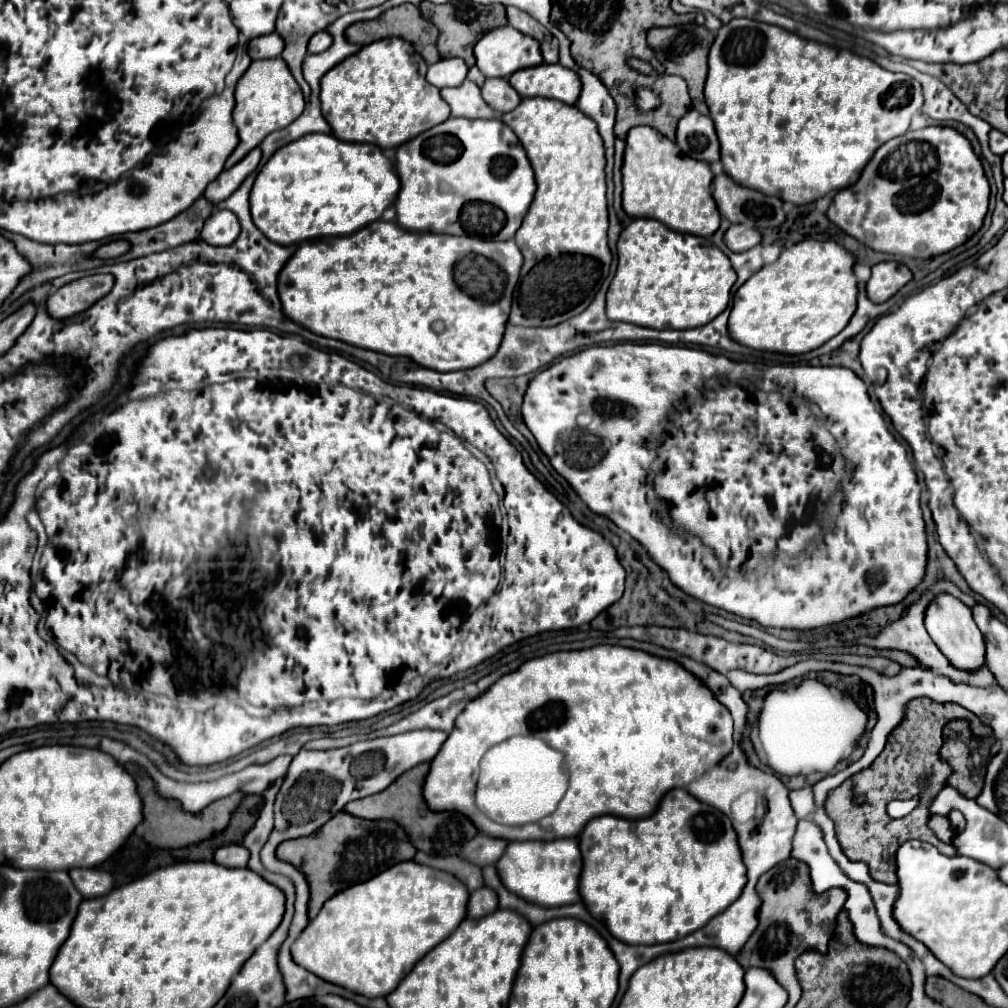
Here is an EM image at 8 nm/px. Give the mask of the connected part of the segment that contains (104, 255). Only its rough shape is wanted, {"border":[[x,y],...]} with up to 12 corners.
{"border":[[127,241],[101,245],[91,257],[115,259],[129,251]]}

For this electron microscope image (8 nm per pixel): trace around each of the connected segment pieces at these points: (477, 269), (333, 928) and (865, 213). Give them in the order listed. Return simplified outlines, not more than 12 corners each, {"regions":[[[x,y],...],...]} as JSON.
{"regions":[[[369,223],[301,243],[283,311],[433,371],[497,353],[523,255]],[[405,861],[331,897],[291,945],[323,981],[387,997],[469,893]],[[969,139],[881,145],[827,217],[929,259],[975,235],[989,181]]]}

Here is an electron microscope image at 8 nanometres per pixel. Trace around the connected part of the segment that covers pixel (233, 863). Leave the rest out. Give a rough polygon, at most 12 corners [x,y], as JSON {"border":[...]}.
{"border":[[241,845],[215,851],[213,861],[229,869],[247,867],[249,851]]}

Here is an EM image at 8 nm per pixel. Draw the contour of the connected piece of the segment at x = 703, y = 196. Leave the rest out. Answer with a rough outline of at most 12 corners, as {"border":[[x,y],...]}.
{"border":[[633,127],[623,209],[711,237],[721,215],[709,163]]}

